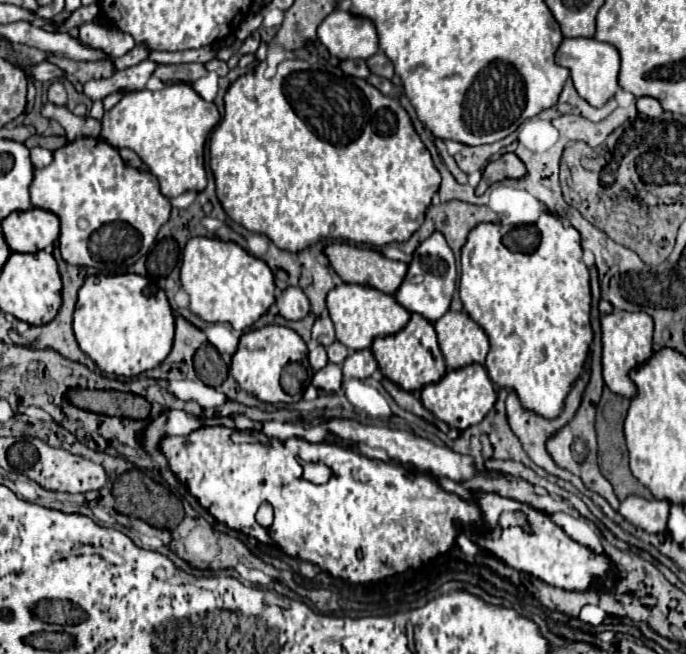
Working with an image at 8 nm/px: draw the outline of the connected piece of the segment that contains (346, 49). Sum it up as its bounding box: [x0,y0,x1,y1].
[318,9,380,59]

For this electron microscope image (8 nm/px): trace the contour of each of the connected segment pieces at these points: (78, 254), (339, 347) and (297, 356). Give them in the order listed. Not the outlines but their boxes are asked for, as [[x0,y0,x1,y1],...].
[[30,137,172,275],[326,341,348,365],[230,325,308,403]]

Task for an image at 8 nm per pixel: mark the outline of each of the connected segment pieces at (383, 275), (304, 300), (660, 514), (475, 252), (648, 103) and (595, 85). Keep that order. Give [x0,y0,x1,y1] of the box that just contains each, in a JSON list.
[[324,243,406,293],[276,287,310,321],[618,495,670,533],[458,213,592,419],[636,97,664,119],[556,39,620,107]]

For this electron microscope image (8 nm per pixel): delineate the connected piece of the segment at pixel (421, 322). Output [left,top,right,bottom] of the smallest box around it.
[372,313,446,391]

